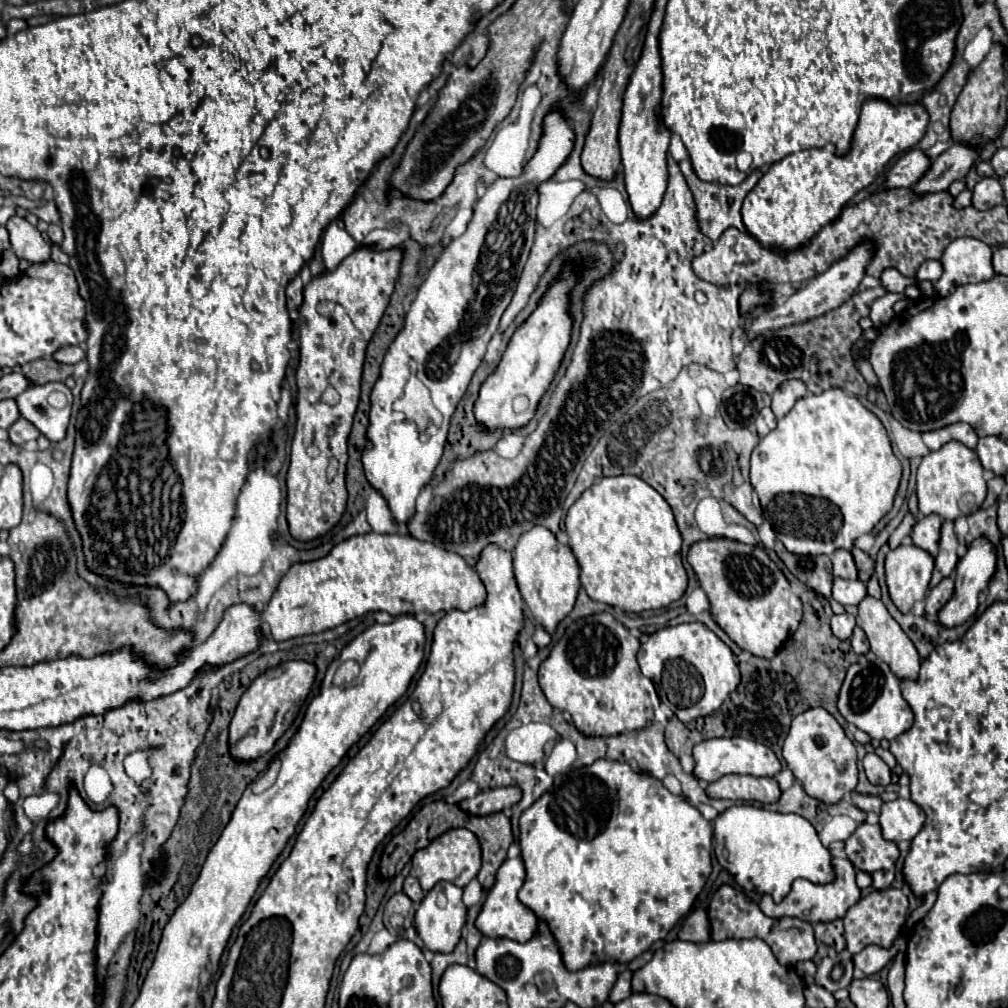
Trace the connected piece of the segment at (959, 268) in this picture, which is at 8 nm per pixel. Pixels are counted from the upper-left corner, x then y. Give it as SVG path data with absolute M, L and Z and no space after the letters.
M972 237L952 241L942 255L944 275L934 283L934 291L940 297L950 295L956 287L966 283L982 283L992 279L992 249Z

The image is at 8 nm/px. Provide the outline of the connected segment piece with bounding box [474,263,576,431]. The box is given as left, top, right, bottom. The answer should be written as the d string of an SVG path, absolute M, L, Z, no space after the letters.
M570 263L564 265L562 273L548 287L548 291L538 301L538 307L530 313L530 317L514 331L508 341L506 351L500 357L500 363L492 375L486 377L478 391L478 399L474 403L476 421L488 431L498 429L520 429L528 425L528 421L536 415L538 403L542 395L548 391L564 353L570 345L572 335L572 315L570 315L570 291L576 283L576 275Z

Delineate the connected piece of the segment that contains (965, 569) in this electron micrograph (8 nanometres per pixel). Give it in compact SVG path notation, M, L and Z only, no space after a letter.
M976 539L970 547L964 559L958 561L956 565L956 587L952 599L940 609L938 613L938 623L944 627L956 627L966 623L978 609L978 593L990 583L992 575L996 569L996 551L986 539Z

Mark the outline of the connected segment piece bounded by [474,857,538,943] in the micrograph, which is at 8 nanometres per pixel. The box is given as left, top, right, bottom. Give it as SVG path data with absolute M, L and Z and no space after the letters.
M520 857L516 859L508 859L500 865L500 869L496 871L496 883L490 887L488 895L486 895L486 901L476 917L476 929L484 935L484 937L506 937L506 939L512 939L516 943L526 943L528 939L532 939L532 935L536 933L536 915L524 907L520 901L518 901L518 889L522 887L524 883L524 877L526 877L526 869L524 869L524 863Z

